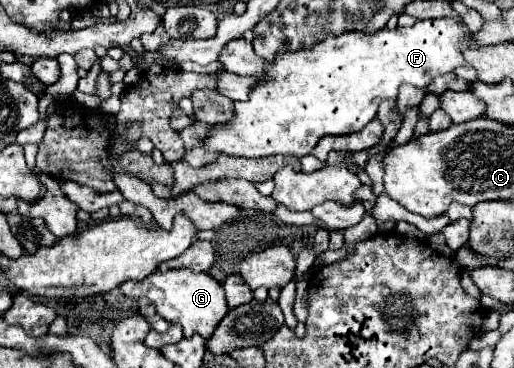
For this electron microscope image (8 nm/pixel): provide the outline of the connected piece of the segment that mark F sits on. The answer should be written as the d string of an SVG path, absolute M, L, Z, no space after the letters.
M426 19L416 21L410 27L380 29L372 35L360 31L348 31L336 37L328 37L312 51L278 53L266 67L262 83L250 93L248 101L234 101L236 117L222 129L212 131L204 141L208 151L218 151L238 157L266 157L266 155L310 155L316 143L326 135L350 135L358 133L370 123L382 101L396 101L398 87L402 83L424 89L436 77L454 73L456 67L466 67L464 51L472 45L470 29L456 19Z

